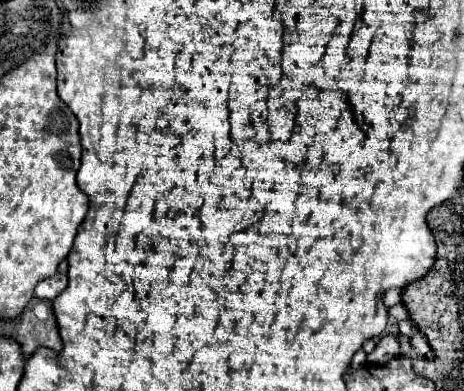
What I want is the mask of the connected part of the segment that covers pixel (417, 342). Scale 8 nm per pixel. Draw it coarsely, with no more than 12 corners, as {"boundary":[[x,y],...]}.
{"boundary":[[415,333],[411,347],[421,355],[431,351],[425,335]]}

